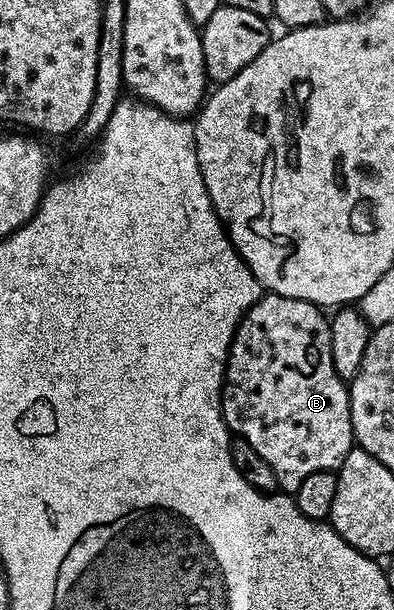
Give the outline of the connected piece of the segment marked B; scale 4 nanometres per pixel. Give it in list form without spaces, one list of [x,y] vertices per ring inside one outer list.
[[[278,292],[262,295],[261,299],[256,300],[245,312],[241,325],[237,327],[237,333],[234,334],[229,347],[229,361],[225,364],[225,382],[221,385],[221,413],[225,419],[225,424],[233,436],[242,436],[247,442],[251,442],[252,448],[266,460],[267,466],[271,466],[271,470],[275,470],[277,487],[285,494],[296,493],[297,487],[310,474],[332,472],[340,468],[349,451],[355,447],[353,427],[351,426],[351,410],[349,409],[349,389],[346,381],[341,380],[335,370],[335,362],[331,354],[329,320],[321,312],[324,311],[318,305],[306,300],[287,298]]]

